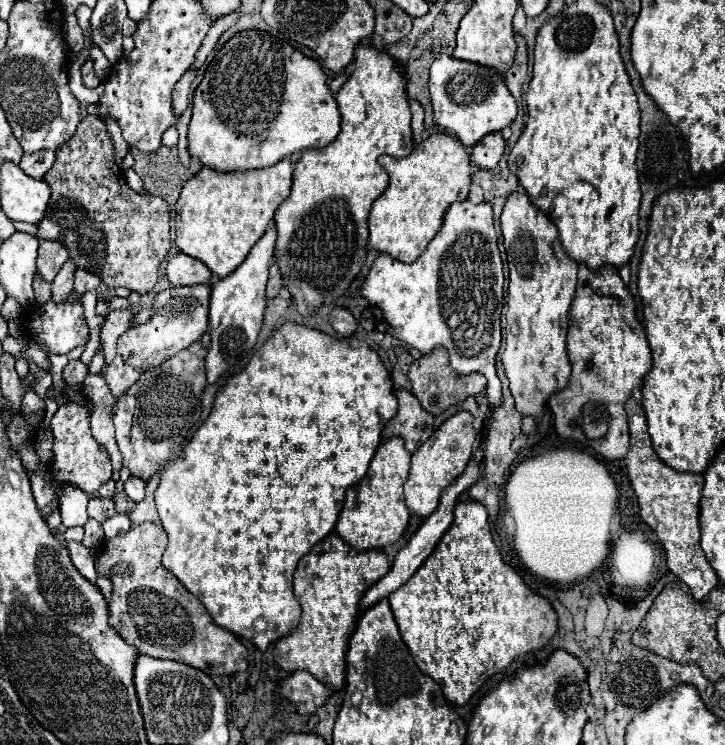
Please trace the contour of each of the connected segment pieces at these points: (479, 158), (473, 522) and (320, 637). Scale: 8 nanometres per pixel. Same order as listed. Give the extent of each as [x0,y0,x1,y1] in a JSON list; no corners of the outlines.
[[471,133,505,169],[389,499,557,705],[275,533,387,691]]

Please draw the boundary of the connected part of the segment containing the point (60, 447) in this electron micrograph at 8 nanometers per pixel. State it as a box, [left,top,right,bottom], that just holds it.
[41,401,111,517]

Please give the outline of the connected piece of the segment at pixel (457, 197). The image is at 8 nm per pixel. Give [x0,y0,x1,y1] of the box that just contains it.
[369,133,471,263]

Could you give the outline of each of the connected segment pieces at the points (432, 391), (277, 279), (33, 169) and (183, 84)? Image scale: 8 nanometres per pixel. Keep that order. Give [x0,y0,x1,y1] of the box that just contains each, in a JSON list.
[[409,347,487,415],[267,263,281,299],[19,151,55,179],[173,71,195,117]]

